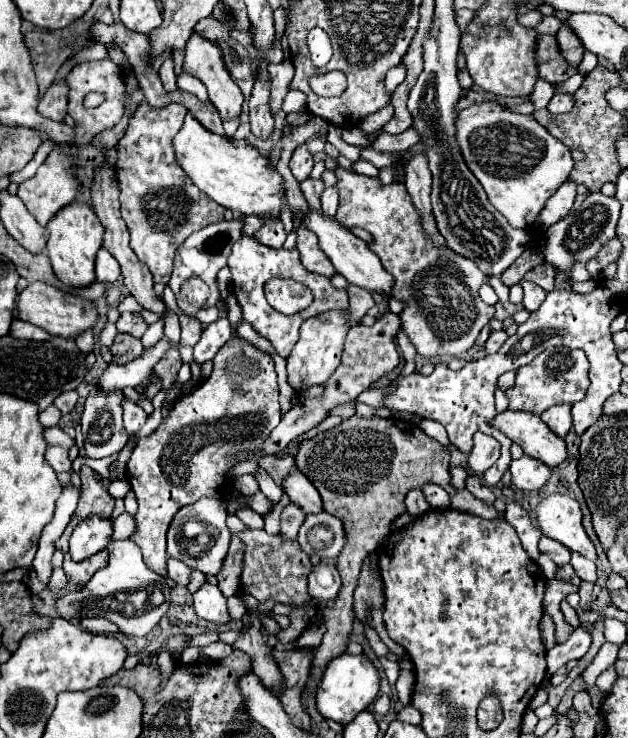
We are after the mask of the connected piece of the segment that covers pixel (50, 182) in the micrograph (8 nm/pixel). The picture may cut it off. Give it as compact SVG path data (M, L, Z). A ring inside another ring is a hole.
M55 148L47 156L47 160L39 166L37 174L19 186L17 196L23 200L23 204L29 208L29 212L37 218L37 222L41 222L45 226L45 222L49 222L53 218L53 214L55 214L53 210L61 210L63 206L67 206L75 198L77 192L79 192L79 180L73 176L73 164L69 162L67 156L61 154L59 148Z

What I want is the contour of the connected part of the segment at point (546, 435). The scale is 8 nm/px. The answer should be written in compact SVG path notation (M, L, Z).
M505 410L495 416L493 426L519 444L527 456L541 460L549 468L559 466L569 456L565 440L551 432L539 416Z

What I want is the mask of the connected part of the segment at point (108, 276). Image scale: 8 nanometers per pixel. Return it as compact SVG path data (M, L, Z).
M101 248L97 252L97 262L95 262L95 274L97 274L97 282L103 282L103 284L113 284L121 278L121 268L117 264L117 260L105 250Z

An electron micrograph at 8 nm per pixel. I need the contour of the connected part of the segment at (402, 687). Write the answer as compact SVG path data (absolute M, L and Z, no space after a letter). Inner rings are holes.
M401 668L401 670L399 670L399 678L397 678L395 688L397 688L397 696L399 696L399 700L401 700L403 706L407 706L409 700L411 700L413 684L415 684L415 676L413 676L411 668Z

